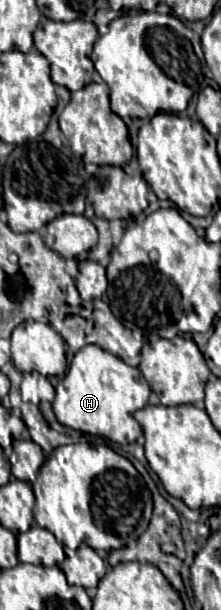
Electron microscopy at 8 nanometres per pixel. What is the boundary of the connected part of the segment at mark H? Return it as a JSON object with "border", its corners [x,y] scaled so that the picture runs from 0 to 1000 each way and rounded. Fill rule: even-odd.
{"border":[[[389,566],[335,582],[299,618],[262,628],[235,667],[253,687],[290,700],[570,730],[606,726],[643,713],[643,700],[606,687],[606,674],[670,661],[683,643],[615,602],[570,598],[543,585],[471,575],[443,566]]]}

